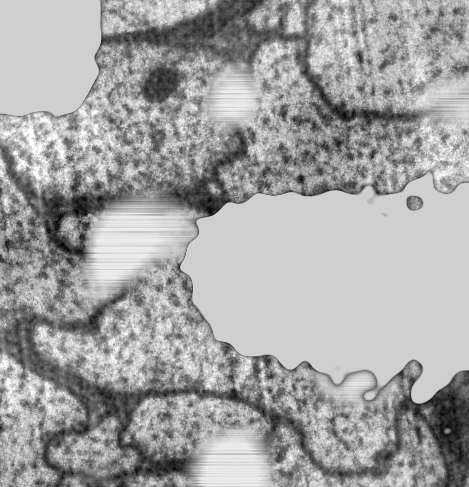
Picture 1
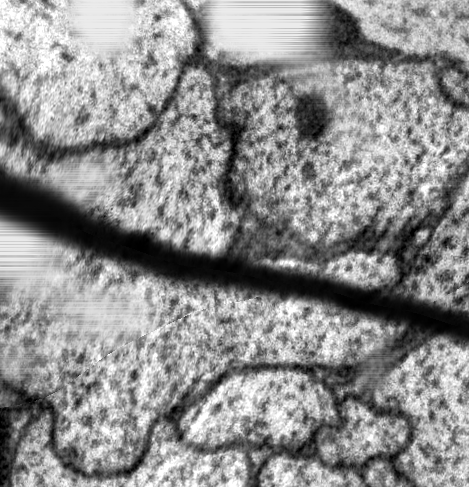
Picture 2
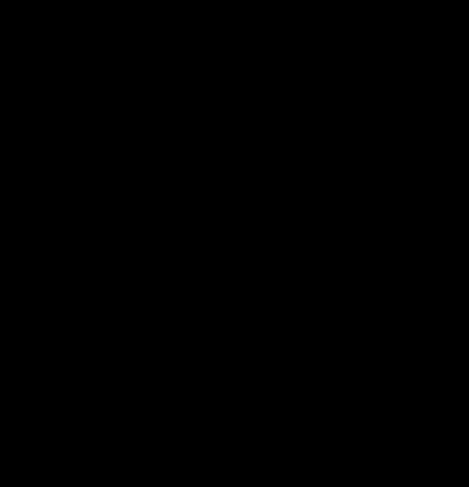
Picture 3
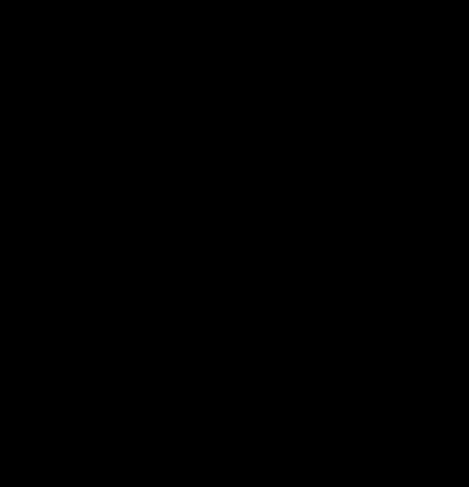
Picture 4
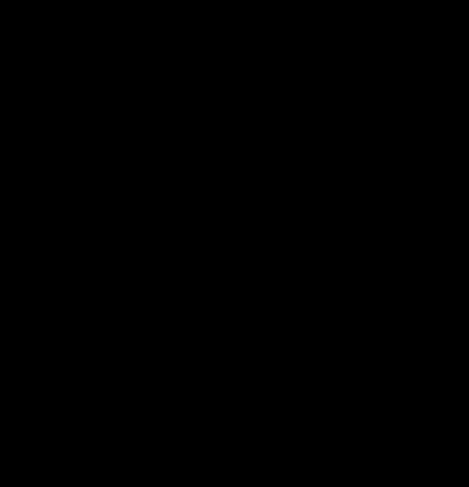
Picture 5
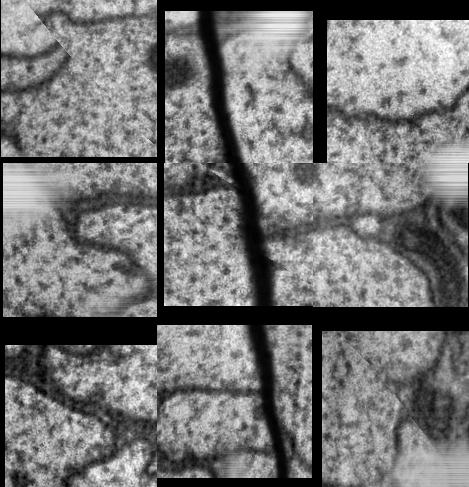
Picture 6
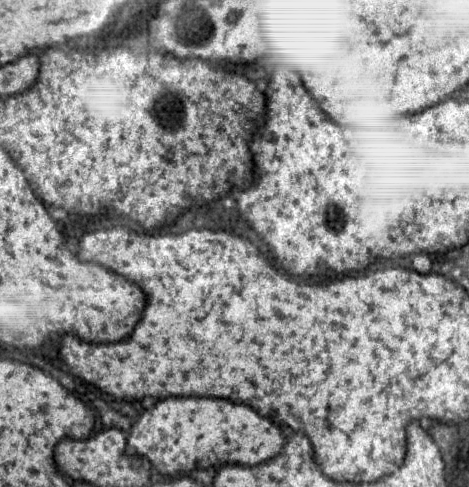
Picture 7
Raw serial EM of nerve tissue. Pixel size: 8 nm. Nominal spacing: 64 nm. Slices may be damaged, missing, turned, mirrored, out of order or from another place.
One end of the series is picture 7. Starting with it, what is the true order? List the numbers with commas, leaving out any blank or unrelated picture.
7, 2, 1, 6

